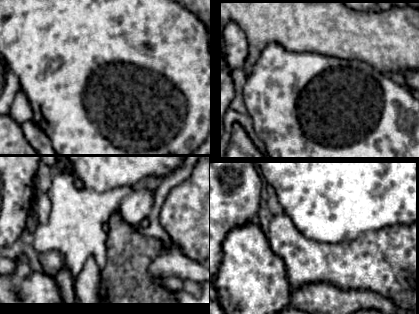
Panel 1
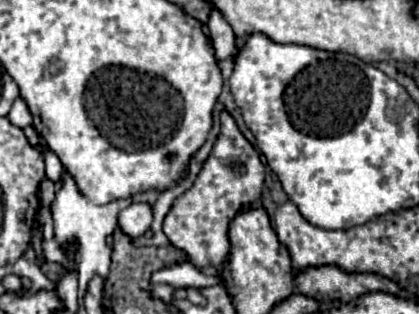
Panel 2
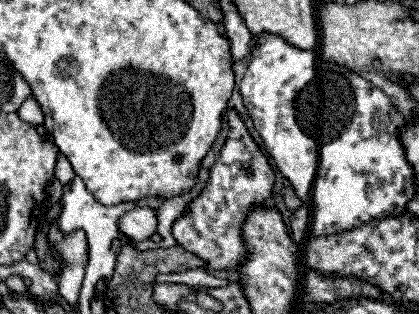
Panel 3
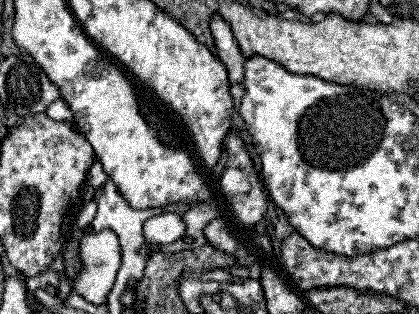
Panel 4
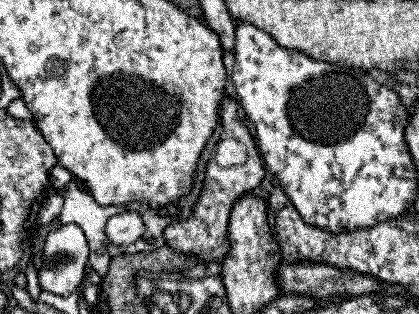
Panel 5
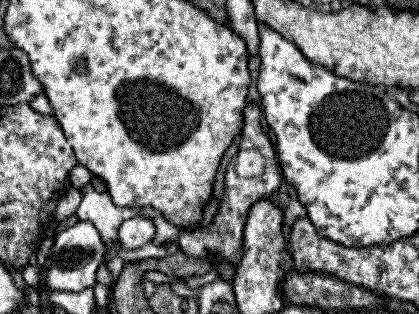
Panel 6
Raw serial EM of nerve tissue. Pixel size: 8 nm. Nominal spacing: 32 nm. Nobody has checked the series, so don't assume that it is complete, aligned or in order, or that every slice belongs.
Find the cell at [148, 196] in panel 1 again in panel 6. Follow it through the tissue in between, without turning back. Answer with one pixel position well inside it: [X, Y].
[137, 233]

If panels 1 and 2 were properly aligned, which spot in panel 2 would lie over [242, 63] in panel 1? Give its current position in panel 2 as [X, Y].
[228, 57]

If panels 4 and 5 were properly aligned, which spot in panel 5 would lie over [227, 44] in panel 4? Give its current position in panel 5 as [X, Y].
[219, 17]

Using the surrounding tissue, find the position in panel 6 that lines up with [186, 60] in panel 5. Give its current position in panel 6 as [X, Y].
[211, 67]

